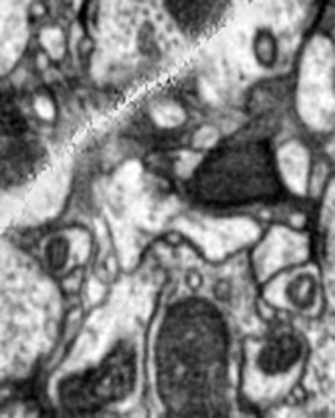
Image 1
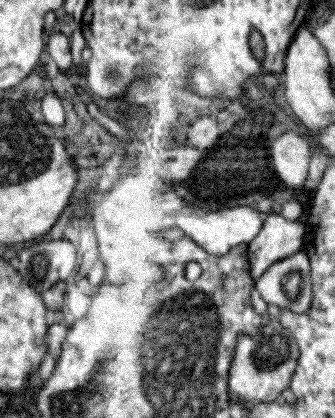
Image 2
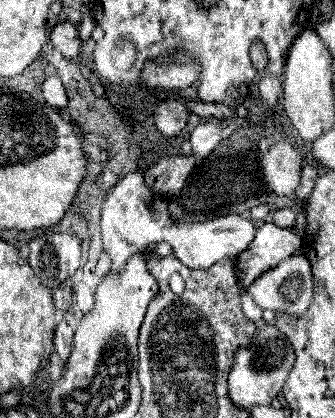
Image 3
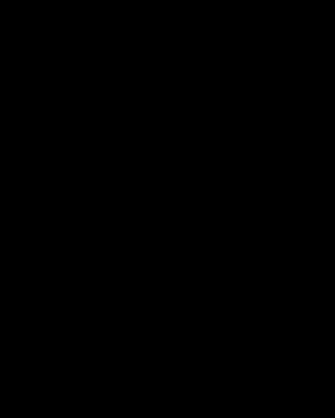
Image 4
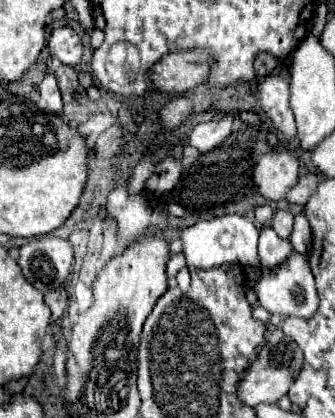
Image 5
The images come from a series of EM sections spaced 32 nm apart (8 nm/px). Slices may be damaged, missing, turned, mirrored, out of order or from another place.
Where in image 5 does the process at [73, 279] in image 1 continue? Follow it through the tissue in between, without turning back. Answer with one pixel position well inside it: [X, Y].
[57, 299]

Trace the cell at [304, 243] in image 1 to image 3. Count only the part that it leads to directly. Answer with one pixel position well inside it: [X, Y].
[272, 246]

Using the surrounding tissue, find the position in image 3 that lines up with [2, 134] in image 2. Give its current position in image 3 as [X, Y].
[4, 115]

